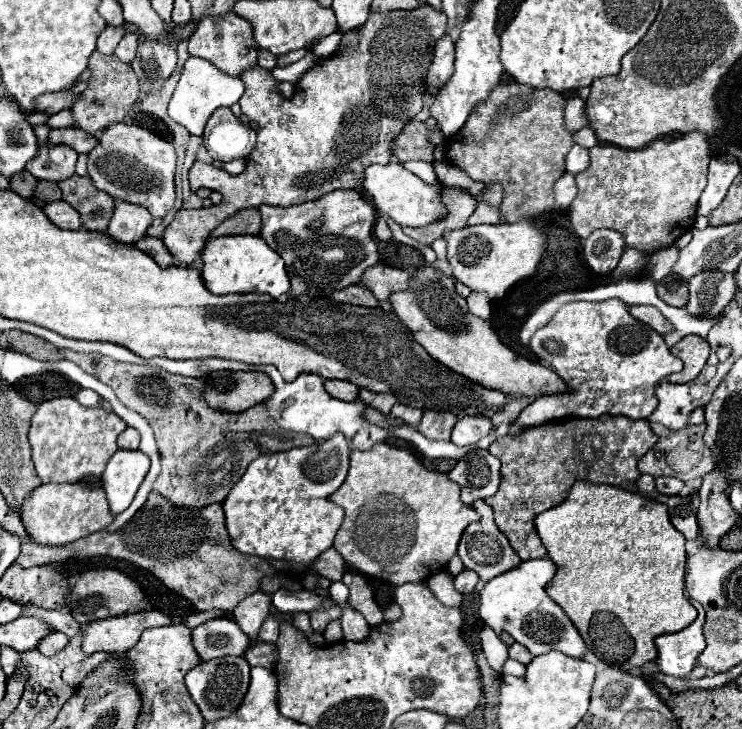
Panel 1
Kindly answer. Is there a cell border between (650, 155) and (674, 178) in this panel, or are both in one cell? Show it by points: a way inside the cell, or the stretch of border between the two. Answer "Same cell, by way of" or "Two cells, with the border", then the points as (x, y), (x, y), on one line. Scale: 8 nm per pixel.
Same cell, by way of (659, 169)

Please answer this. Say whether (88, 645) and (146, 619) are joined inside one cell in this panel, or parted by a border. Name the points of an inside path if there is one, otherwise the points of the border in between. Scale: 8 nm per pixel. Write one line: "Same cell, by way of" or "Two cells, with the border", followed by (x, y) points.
Same cell, by way of (129, 628)

